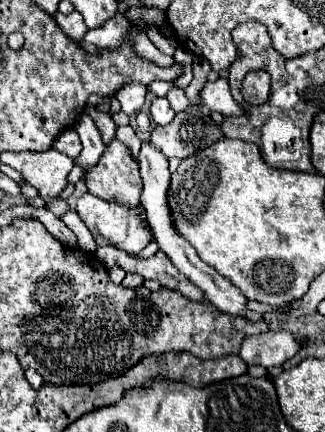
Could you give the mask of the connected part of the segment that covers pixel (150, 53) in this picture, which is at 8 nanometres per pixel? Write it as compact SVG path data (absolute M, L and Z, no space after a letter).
M136 33L134 35L134 43L136 43L134 45L136 53L142 55L142 57L146 57L146 59L150 59L150 61L154 61L156 65L164 65L164 67L174 65L174 57L168 57L168 55L160 53L144 33Z

